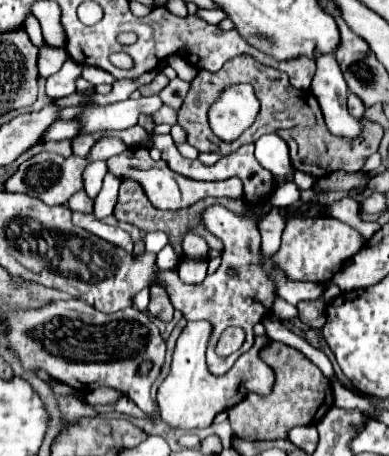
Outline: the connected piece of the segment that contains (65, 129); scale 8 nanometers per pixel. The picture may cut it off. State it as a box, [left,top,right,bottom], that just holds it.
[40,121,76,143]

